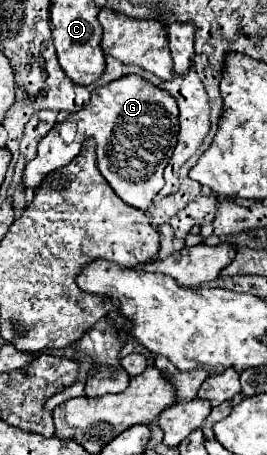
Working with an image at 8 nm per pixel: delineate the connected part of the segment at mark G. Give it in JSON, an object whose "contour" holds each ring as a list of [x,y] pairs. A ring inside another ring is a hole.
{"contour":[[[138,74],[122,76],[106,86],[100,86],[92,90],[90,104],[74,114],[70,114],[64,122],[58,122],[46,138],[38,144],[38,156],[26,166],[24,170],[24,186],[26,188],[38,188],[42,178],[62,166],[66,166],[82,148],[82,140],[92,136],[96,140],[96,156],[98,156],[98,170],[108,180],[112,190],[118,194],[120,200],[124,200],[128,206],[134,206],[138,210],[148,210],[152,204],[152,198],[160,192],[164,186],[162,172],[166,164],[170,162],[170,156],[174,152],[176,136],[178,136],[178,106],[176,100],[170,96],[170,92],[146,82]]]}

